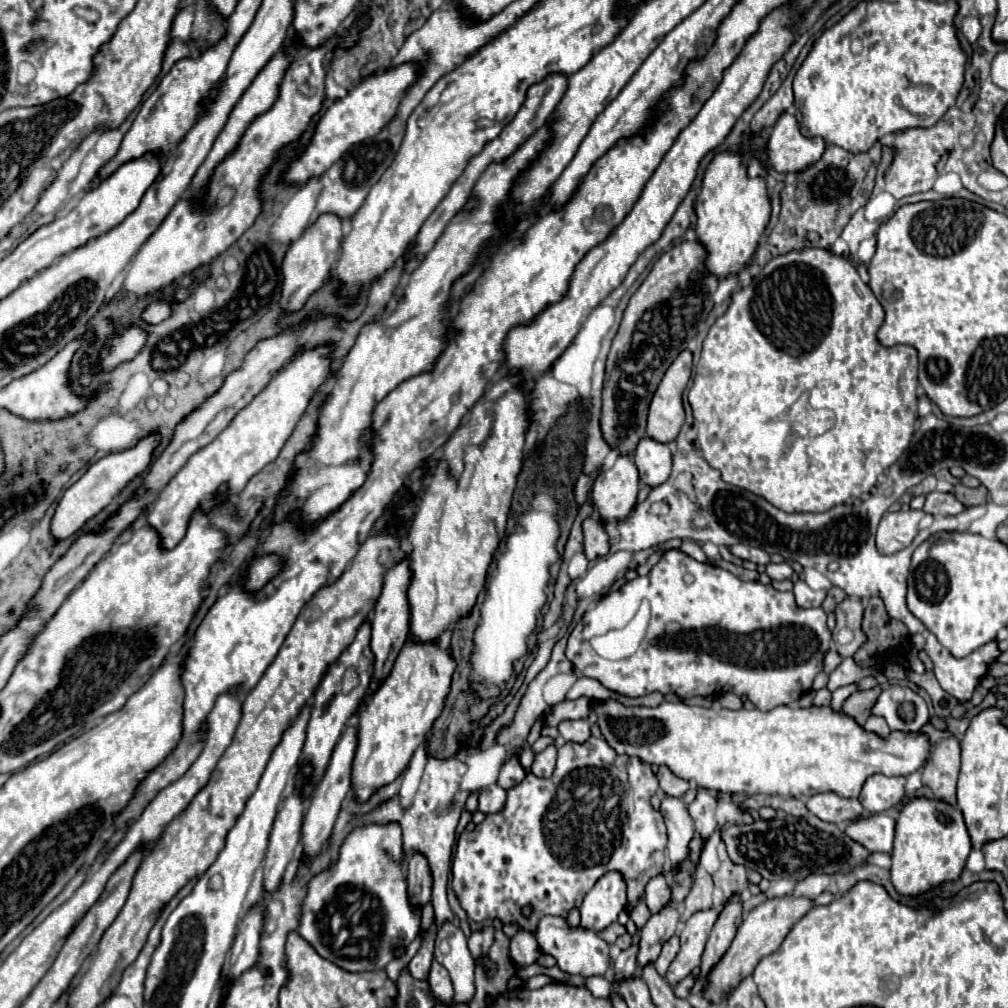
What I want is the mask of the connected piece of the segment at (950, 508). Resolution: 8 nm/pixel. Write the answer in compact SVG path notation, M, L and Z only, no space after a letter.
M932 491L926 495L926 503L924 503L924 511L934 515L934 517L942 517L942 515L958 515L962 513L966 507L952 495L952 493L938 493Z

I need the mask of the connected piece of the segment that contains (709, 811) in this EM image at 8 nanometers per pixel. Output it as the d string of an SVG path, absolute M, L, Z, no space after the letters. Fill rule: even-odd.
M700 789L696 799L688 805L688 813L692 815L694 829L702 839L708 839L716 829L716 795L708 789Z

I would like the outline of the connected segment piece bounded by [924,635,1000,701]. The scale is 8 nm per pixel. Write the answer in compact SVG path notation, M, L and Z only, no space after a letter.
M934 635L926 637L924 651L932 659L936 667L936 679L940 687L954 695L960 701L968 701L972 697L974 687L980 683L980 679L986 675L990 663L996 661L1000 655L996 641L972 651L970 655L956 659L950 655L948 649L944 649Z

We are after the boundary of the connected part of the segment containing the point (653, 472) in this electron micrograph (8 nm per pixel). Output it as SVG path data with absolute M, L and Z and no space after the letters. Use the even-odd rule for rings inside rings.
M644 437L638 443L634 459L636 459L636 467L640 471L642 483L656 487L656 485L662 485L670 477L672 455L670 455L668 445L658 443L650 437Z

